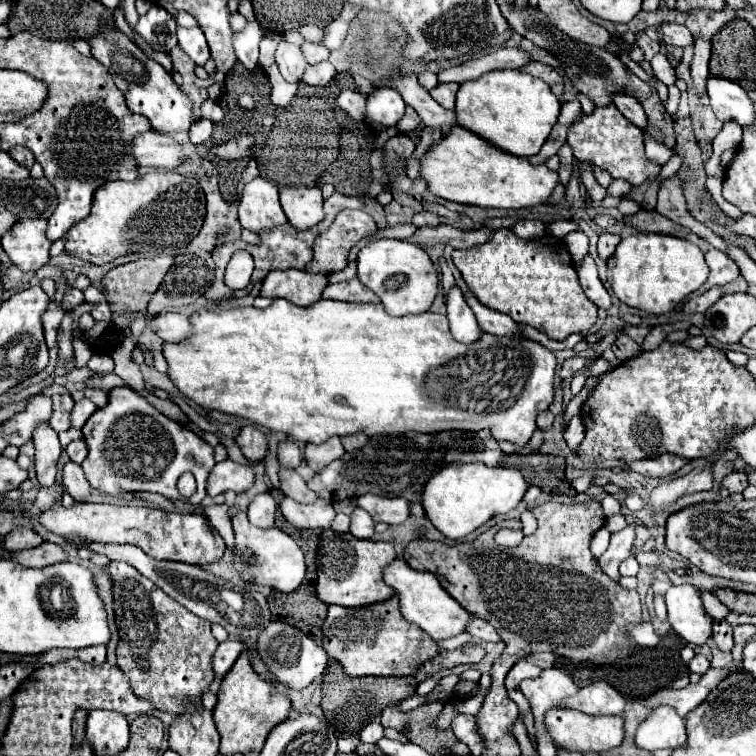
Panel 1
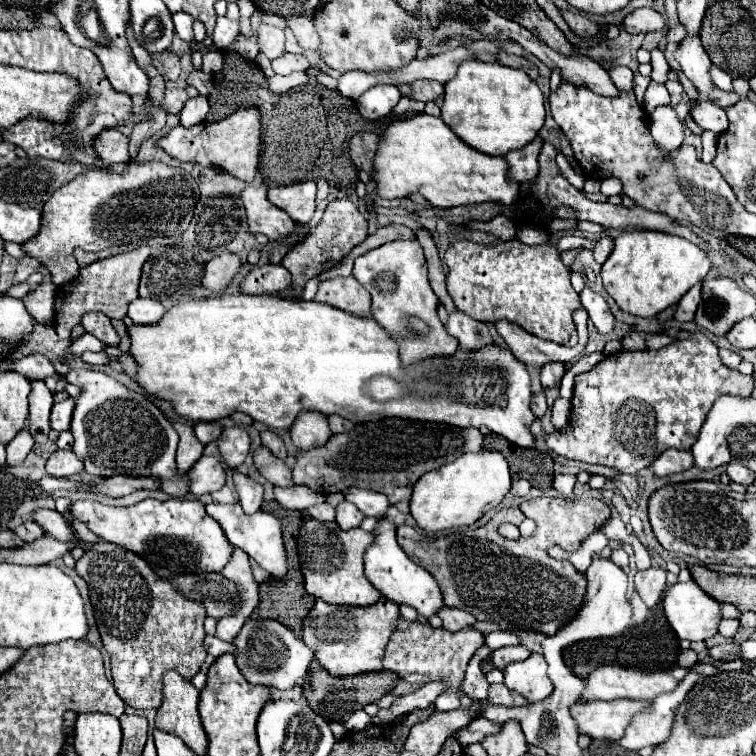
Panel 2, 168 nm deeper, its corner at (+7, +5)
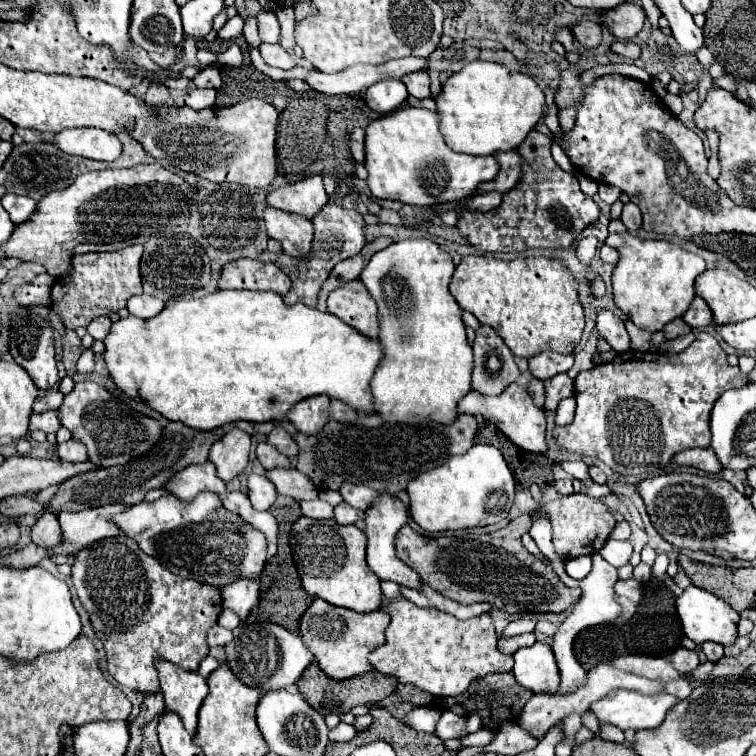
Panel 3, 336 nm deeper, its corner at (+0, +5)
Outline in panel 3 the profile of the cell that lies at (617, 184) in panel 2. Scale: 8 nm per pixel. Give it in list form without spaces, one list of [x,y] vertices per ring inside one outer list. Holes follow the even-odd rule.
[[[599,184],[599,198],[601,198],[605,204],[611,206],[619,196],[621,196],[621,190],[619,190],[619,188],[607,186],[607,184]]]

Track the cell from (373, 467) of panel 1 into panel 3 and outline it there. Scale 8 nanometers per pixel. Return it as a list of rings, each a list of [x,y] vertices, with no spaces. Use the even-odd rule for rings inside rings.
[[[359,414],[355,422],[345,426],[331,418],[321,434],[305,436],[295,432],[293,438],[299,444],[297,470],[319,490],[339,490],[343,482],[353,482],[397,496],[421,472],[441,466],[453,454],[465,454],[475,444],[475,432],[477,420],[471,414],[461,414],[451,426],[427,422],[419,426],[391,426],[377,414]]]

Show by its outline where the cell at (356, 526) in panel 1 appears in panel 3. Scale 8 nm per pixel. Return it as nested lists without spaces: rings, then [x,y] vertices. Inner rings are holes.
[[[341,502],[335,506],[335,516],[337,524],[355,524],[357,520],[363,518],[363,512],[357,508],[351,508],[347,502]]]

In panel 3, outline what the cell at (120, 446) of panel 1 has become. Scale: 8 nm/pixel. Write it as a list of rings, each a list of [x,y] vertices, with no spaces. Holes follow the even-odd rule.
[[[77,382],[73,392],[69,392],[63,398],[63,404],[57,408],[61,426],[65,426],[67,430],[71,430],[73,438],[81,440],[87,450],[89,450],[89,460],[101,468],[111,468],[111,466],[119,466],[119,464],[127,464],[129,460],[149,452],[149,448],[153,448],[153,444],[159,440],[161,436],[161,424],[153,418],[141,416],[139,412],[133,412],[127,404],[119,402],[115,396],[111,396],[103,386],[95,384],[95,382]]]

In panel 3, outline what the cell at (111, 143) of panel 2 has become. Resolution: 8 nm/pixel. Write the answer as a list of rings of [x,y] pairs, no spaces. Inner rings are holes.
[[[65,128],[55,134],[53,144],[65,154],[105,162],[113,162],[123,152],[119,138],[99,128]]]

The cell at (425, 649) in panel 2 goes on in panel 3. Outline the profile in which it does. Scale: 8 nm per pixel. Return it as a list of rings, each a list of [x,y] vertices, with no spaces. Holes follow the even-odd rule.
[[[381,596],[379,608],[391,616],[391,624],[385,632],[385,644],[367,658],[375,670],[397,678],[399,684],[413,684],[429,694],[449,697],[465,692],[479,676],[511,672],[511,656],[497,652],[497,634],[489,614],[459,620],[437,608],[419,608],[403,596],[395,600]]]

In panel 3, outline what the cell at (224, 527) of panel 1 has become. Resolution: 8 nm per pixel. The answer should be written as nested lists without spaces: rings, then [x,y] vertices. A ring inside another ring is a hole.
[[[241,578],[225,586],[221,590],[221,596],[223,596],[223,606],[231,608],[241,616],[241,620],[245,620],[251,608],[255,608],[259,602],[259,580]]]

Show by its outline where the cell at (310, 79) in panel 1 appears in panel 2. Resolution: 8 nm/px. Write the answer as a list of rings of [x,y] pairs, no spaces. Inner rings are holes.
[[[286,54],[278,60],[272,62],[272,70],[276,74],[292,74],[292,72],[306,72],[310,68],[310,62],[306,56],[294,56],[294,54]]]

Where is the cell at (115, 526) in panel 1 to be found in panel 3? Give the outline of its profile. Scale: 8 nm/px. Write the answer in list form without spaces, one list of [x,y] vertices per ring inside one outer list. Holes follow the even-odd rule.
[[[201,492],[197,498],[191,502],[179,502],[173,496],[161,496],[155,502],[139,502],[131,506],[127,512],[117,514],[113,522],[129,536],[133,538],[139,548],[157,558],[161,566],[165,566],[169,572],[181,576],[181,578],[191,578],[197,582],[205,582],[217,588],[229,586],[239,578],[259,578],[263,566],[265,566],[265,556],[267,556],[267,540],[265,534],[247,524],[241,516],[235,512],[229,512],[223,508],[221,498],[211,492]]]

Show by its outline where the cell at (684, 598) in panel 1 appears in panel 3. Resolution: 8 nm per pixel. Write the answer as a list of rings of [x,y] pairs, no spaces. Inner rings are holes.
[[[697,586],[685,588],[685,592],[677,598],[677,614],[681,618],[681,626],[683,626],[685,636],[691,638],[695,644],[717,642],[721,646],[731,646],[737,640],[739,614],[725,600],[711,596],[709,592],[701,590]]]

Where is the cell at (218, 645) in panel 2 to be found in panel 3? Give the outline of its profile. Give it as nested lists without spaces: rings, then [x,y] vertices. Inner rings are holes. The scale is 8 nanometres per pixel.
[[[215,624],[215,626],[209,630],[209,634],[207,634],[209,646],[223,646],[223,644],[227,644],[231,638],[233,638],[231,630],[227,630],[227,628],[219,626],[219,624]]]

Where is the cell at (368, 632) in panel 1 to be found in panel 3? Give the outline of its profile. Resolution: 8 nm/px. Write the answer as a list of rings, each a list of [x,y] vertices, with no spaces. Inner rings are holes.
[[[313,600],[313,604],[305,610],[305,614],[299,620],[299,636],[311,650],[315,662],[329,678],[345,680],[357,674],[365,674],[373,668],[367,660],[367,654],[383,644],[387,626],[389,626],[387,612],[375,610],[369,614],[359,614],[353,610],[337,608],[323,600]]]

